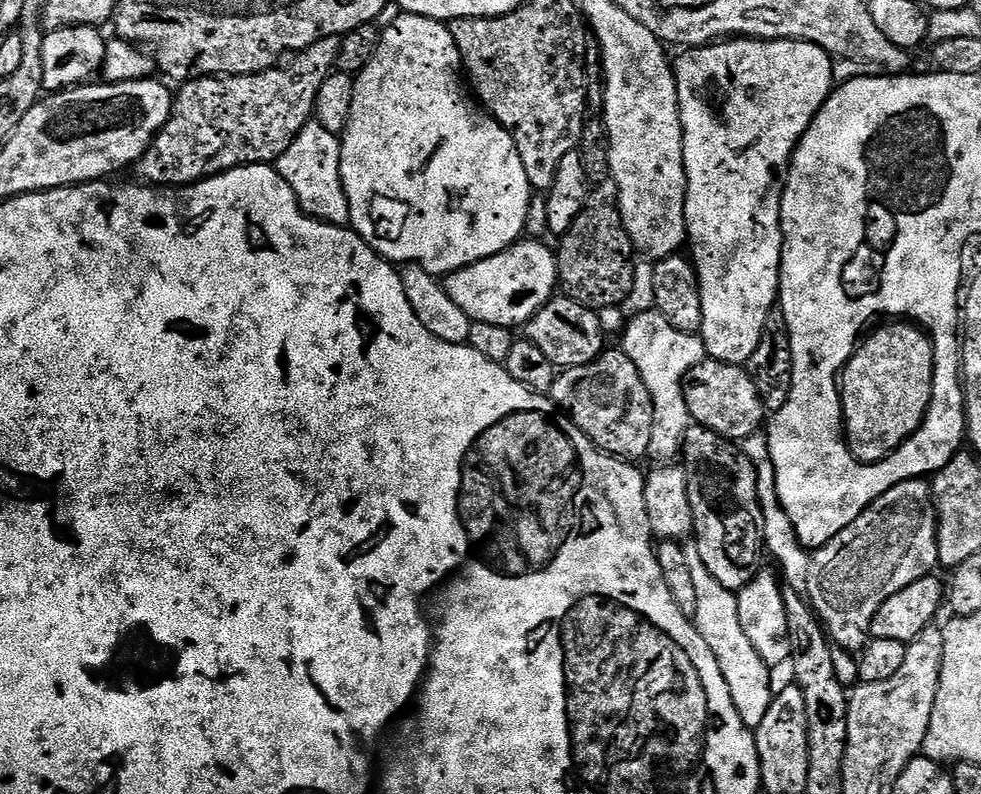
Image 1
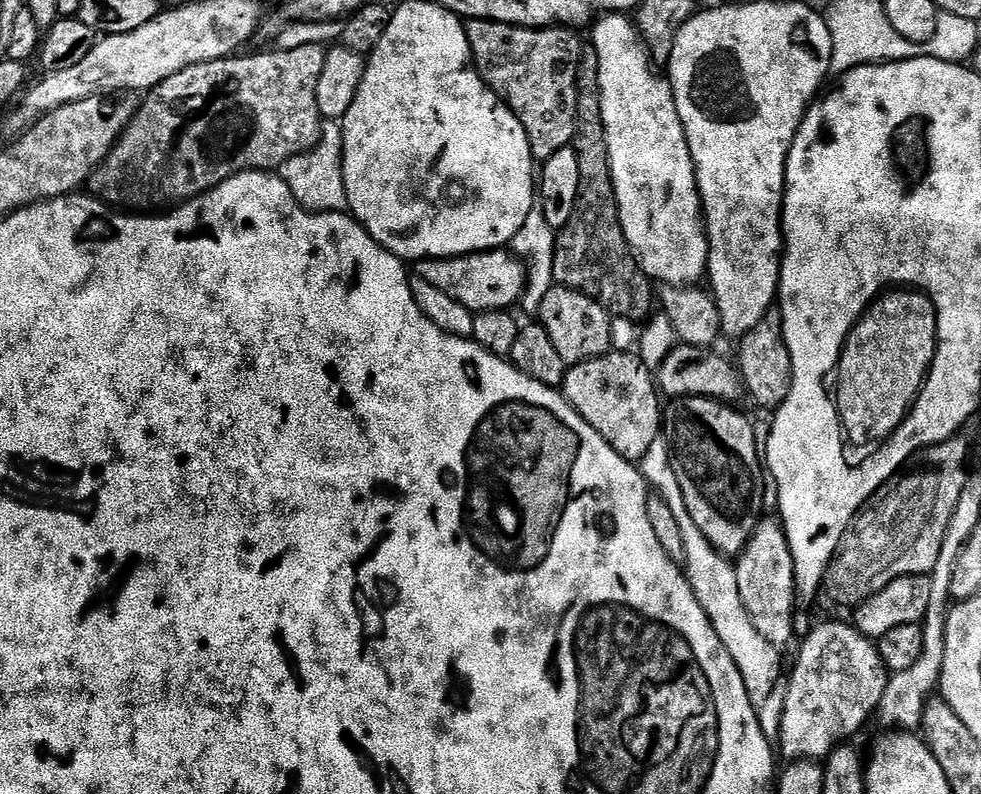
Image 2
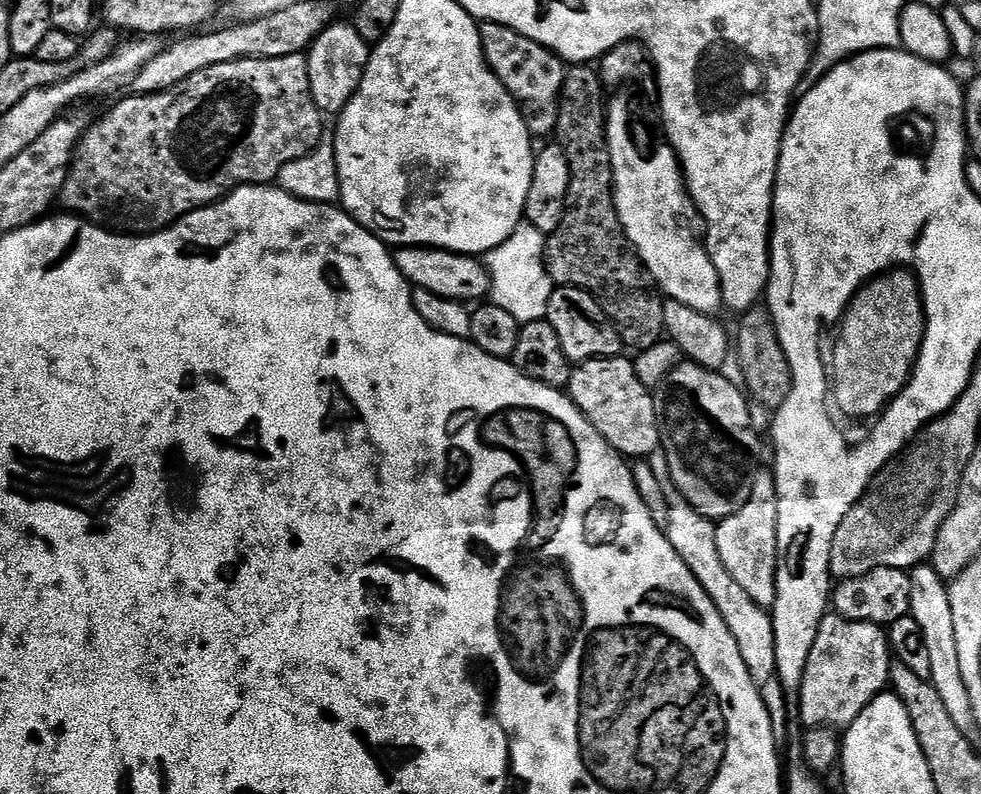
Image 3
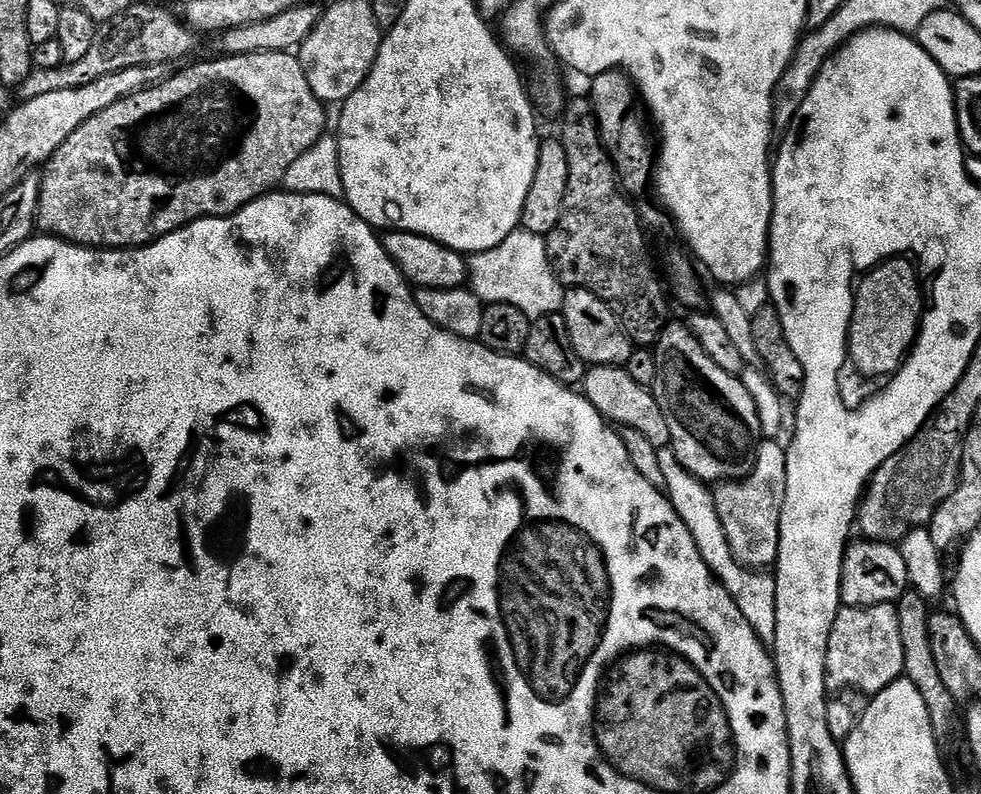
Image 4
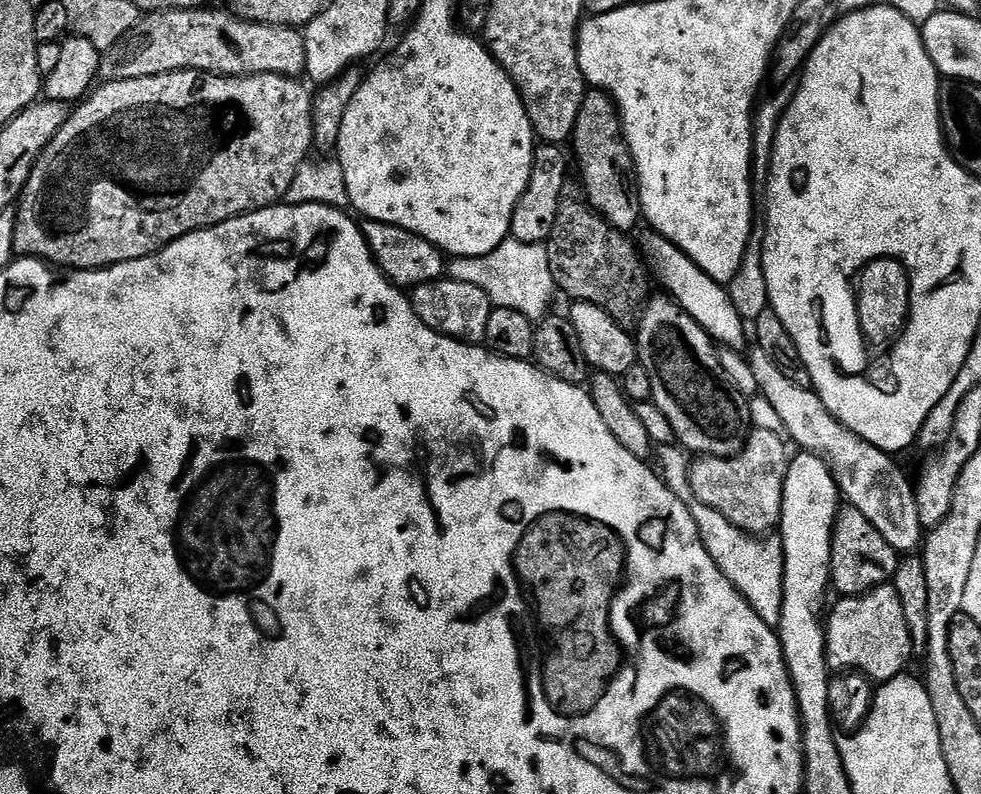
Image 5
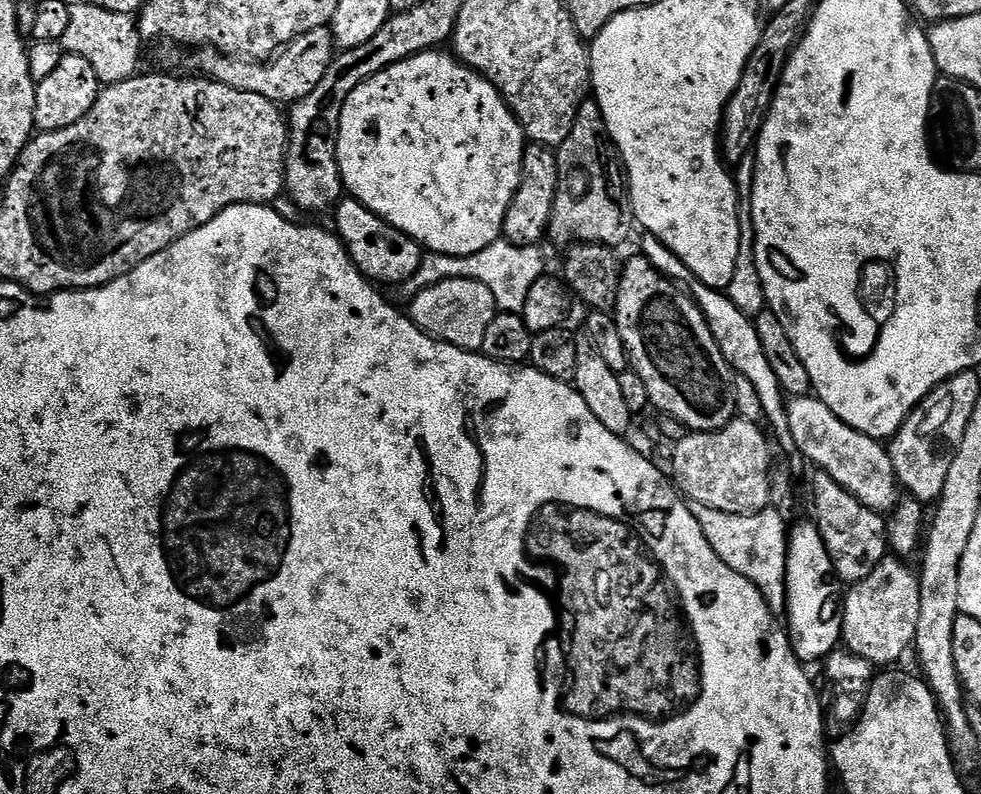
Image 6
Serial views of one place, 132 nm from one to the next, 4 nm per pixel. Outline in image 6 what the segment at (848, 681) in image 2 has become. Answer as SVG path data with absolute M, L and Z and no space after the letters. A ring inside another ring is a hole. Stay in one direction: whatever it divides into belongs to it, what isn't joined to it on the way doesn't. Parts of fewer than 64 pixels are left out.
M885 558L866 578L847 589L842 600L842 617L844 616L843 647L868 659L875 666L892 666L895 660L904 656L904 651L913 647L918 630L918 606L920 605L920 577L907 568L900 558Z

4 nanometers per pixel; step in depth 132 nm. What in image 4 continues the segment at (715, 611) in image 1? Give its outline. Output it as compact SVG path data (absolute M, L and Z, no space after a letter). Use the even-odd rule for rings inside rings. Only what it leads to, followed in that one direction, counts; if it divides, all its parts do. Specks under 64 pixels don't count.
M670 450L658 451L658 462L662 472L656 472L656 480L652 484L658 489L665 488L672 507L679 514L700 551L700 557L716 580L727 590L745 622L750 625L760 644L772 646L776 643L776 582L767 571L745 568L733 558L730 546L726 542L726 534L722 522L716 513L716 501L709 485L697 480L678 462L678 458ZM709 488L709 492L708 492ZM768 575L768 576L767 576Z

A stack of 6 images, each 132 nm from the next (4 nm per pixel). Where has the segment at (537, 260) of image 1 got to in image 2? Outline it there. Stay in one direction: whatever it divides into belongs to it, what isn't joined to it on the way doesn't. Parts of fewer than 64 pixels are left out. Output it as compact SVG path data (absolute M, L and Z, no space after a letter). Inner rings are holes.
M508 250L472 252L469 256L445 256L443 260L421 260L415 268L415 275L430 282L430 286L438 286L442 294L450 294L450 298L466 306L473 314L508 310L513 307L511 304L519 305L528 282L524 261Z

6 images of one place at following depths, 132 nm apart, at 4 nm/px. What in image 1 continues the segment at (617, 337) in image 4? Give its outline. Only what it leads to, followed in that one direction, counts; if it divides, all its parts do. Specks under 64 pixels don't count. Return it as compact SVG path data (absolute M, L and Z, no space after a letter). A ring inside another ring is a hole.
M557 294L533 314L526 325L526 338L550 358L550 362L563 370L574 366L586 366L594 362L605 351L604 324L599 311L582 306L569 296Z

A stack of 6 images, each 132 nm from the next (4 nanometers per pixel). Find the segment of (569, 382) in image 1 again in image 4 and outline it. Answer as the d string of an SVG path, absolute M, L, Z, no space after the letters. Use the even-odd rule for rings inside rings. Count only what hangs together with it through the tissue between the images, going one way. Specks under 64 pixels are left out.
M589 367L582 379L582 395L609 425L619 426L621 429L633 428L634 431L640 432L636 434L648 443L655 444L657 449L664 450L669 447L670 430L658 402L645 385L634 379L627 367Z

